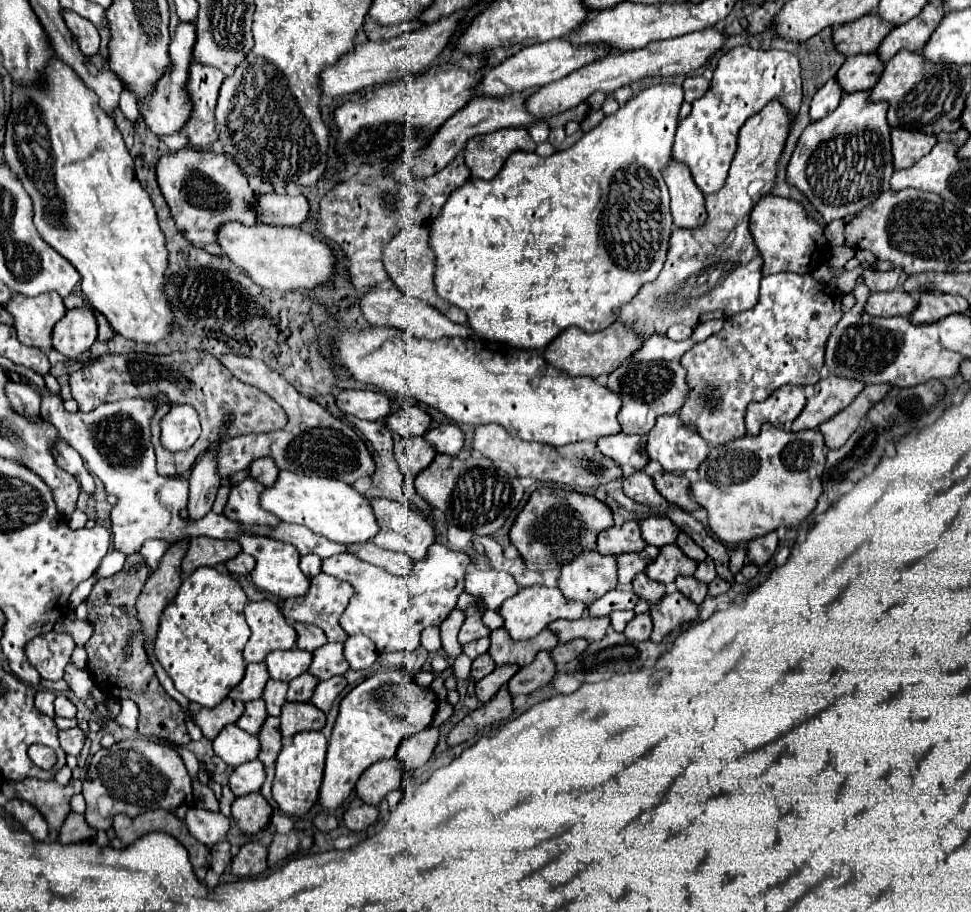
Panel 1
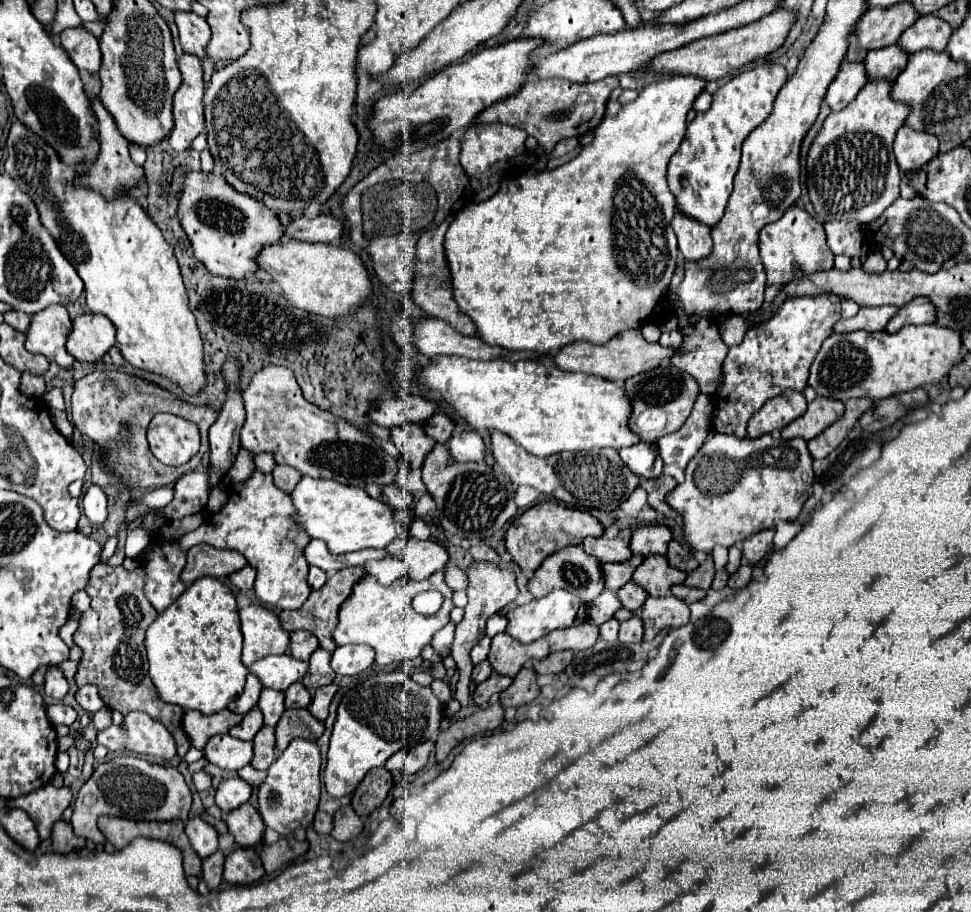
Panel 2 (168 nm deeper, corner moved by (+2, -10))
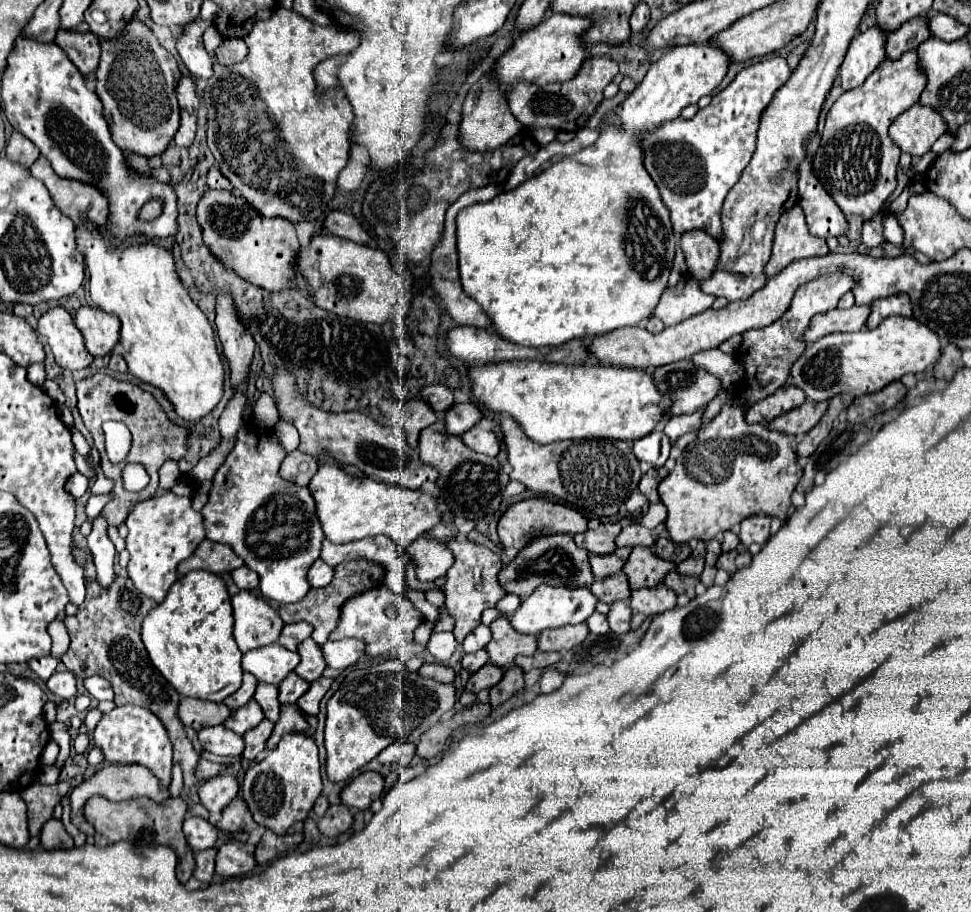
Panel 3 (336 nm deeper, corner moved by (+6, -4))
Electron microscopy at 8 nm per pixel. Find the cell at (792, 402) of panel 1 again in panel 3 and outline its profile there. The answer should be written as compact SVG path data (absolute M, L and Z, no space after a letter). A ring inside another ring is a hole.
M787 384L779 390L775 390L775 394L759 400L755 406L751 406L747 410L747 422L749 424L759 424L759 422L769 422L777 416L781 416L783 412L789 412L797 406L801 406L805 402L805 392Z

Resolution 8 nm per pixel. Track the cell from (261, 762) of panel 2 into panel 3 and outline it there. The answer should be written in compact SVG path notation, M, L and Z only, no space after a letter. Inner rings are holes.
M265 718L259 726L255 726L255 730L249 730L249 732L243 736L243 740L245 740L243 758L247 758L247 760L261 758L259 754L265 750L265 742L267 742L267 738L271 736L273 726L275 726L275 724Z

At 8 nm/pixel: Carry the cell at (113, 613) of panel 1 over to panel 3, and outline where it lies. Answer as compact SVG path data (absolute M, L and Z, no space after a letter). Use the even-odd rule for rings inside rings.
M117 578L111 584L111 590L103 590L97 582L87 584L85 602L79 606L75 616L65 616L65 626L71 636L69 650L59 658L69 672L79 678L103 676L113 684L115 704L133 704L151 710L167 728L169 740L173 744L173 760L183 770L183 782L187 788L197 786L201 780L195 776L199 754L193 750L189 738L185 736L183 724L177 718L179 692L159 674L151 664L147 650L141 642L141 622L149 610L155 608L147 596L143 596L129 578Z

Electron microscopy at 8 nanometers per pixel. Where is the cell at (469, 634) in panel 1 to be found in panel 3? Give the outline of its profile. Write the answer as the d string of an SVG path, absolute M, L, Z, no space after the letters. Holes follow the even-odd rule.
M449 540L447 548L453 552L455 564L449 570L447 584L443 588L445 590L445 606L451 612L451 616L455 618L453 634L457 638L457 642L463 642L463 638L481 624L481 612L485 608L493 608L497 604L497 600L501 600L505 596L505 590L497 582L497 572L503 568L503 562L487 546L481 546L481 544L469 542L469 540L463 540L463 542Z

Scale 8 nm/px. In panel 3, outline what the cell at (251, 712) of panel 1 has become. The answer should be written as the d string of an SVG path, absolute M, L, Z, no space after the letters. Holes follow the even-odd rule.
M251 700L247 706L235 710L235 712L227 718L227 722L225 722L223 726L229 728L229 730L233 730L233 732L237 732L237 734L245 734L247 730L255 728L263 718L265 718L265 716L263 716L261 706L259 706L255 700Z

